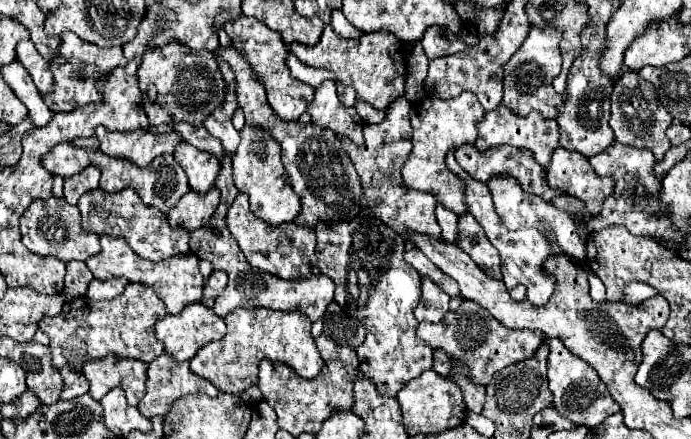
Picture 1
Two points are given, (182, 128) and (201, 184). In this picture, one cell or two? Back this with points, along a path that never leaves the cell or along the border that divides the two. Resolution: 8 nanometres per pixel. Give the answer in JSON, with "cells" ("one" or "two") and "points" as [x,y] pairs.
{"cells":"two","points":[[182,141],[192,144],[199,150],[213,154],[220,161]]}

